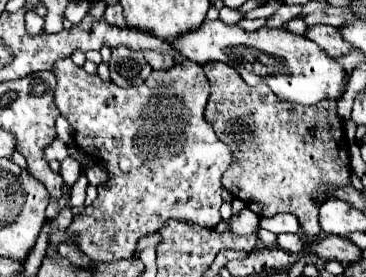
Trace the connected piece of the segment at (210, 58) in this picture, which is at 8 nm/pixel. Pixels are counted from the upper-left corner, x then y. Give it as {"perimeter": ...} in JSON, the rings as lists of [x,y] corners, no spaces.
{"perimeter":[[[205,20],[197,30],[189,30],[171,40],[169,46],[173,46],[183,58],[197,64],[225,62],[235,68],[249,86],[255,86],[257,80],[261,80],[271,86],[281,100],[303,106],[313,106],[325,98],[339,98],[343,80],[347,78],[335,58],[327,56],[305,36],[291,34],[283,28],[259,28],[255,32],[247,32],[221,20]]]}

